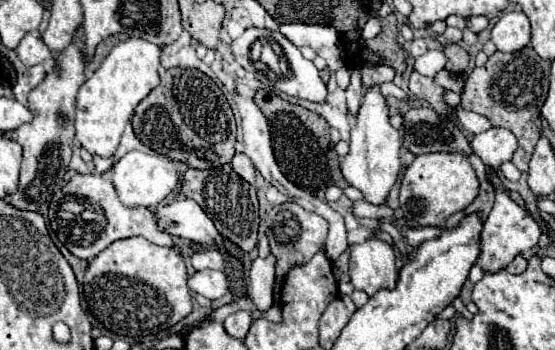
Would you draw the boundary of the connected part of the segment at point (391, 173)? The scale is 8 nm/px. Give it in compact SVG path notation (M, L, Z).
M379 87L367 89L367 95L363 99L363 105L357 115L357 127L351 131L351 141L349 141L349 153L341 161L341 171L343 177L347 179L349 185L357 187L363 195L365 201L373 205L381 205L389 193L389 189L395 185L399 177L399 151L401 151L401 137L397 129L389 125L389 107L385 97L379 93Z

